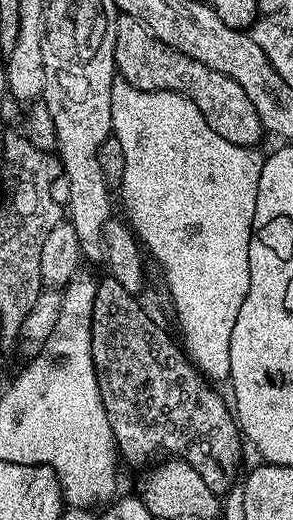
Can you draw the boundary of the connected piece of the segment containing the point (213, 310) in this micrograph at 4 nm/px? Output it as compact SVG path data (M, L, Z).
M115 81L112 85L112 117L111 132L113 138L120 141L120 149L124 149L124 181L120 188L122 203L126 206L125 218L129 226L137 236L139 243L152 258L158 262L160 270L166 274L166 283L170 286L170 299L174 302L174 315L178 318L178 327L182 330L181 342L185 352L189 355L194 366L209 380L230 378L230 346L232 345L232 325L236 325L236 316L240 314L240 305L244 305L244 297L248 297L248 281L250 270L248 269L248 241L252 233L252 221L256 213L256 189L260 189L260 173L262 172L261 154L253 147L241 147L232 145L232 141L224 141L224 137L212 133L208 129L208 121L183 95L177 95L171 91L141 91L130 83Z

